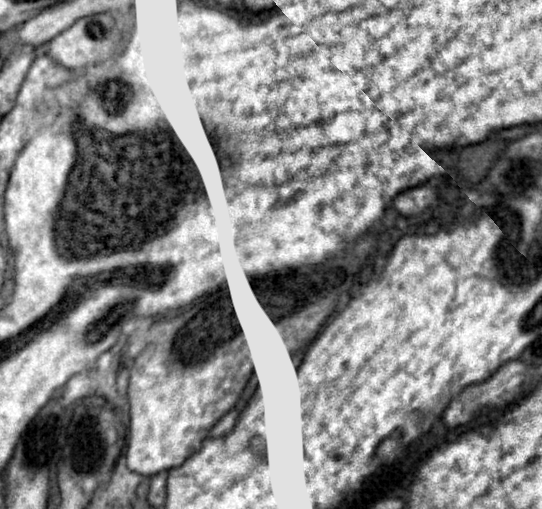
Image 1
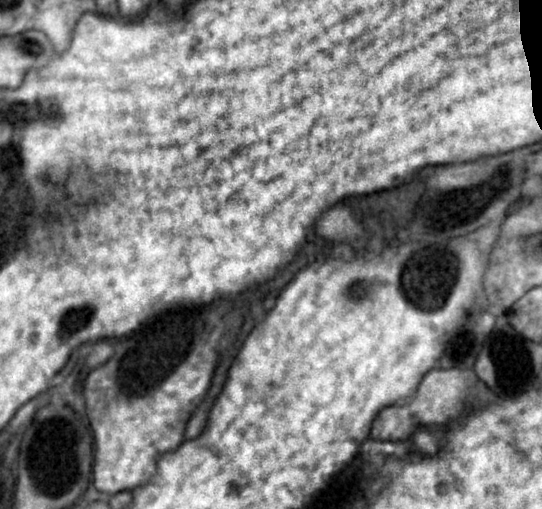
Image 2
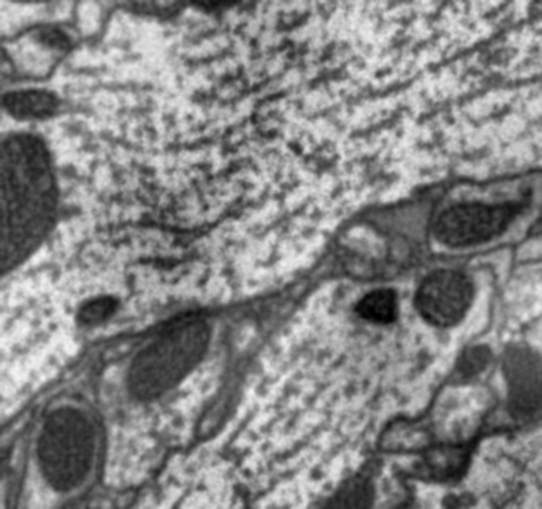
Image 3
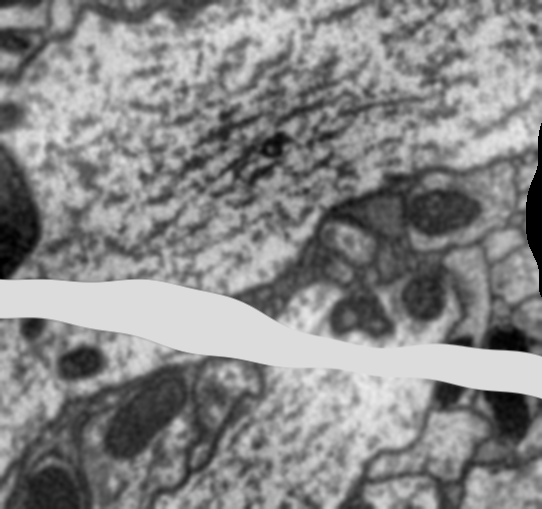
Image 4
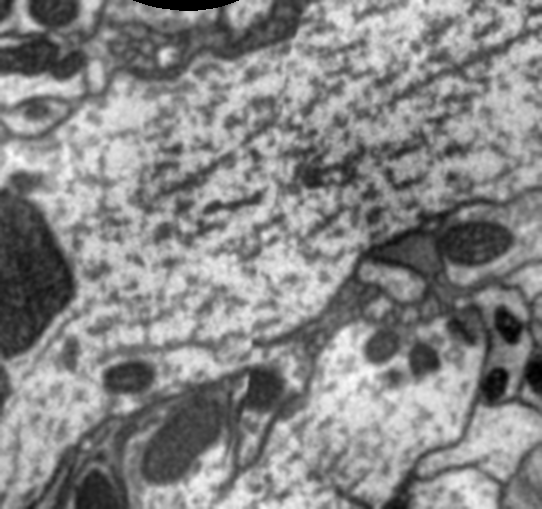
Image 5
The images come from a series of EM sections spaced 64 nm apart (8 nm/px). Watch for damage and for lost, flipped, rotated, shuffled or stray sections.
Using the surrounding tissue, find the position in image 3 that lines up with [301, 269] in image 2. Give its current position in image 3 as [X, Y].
[320, 276]

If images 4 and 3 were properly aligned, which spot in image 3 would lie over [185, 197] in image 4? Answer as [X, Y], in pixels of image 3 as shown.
[207, 189]

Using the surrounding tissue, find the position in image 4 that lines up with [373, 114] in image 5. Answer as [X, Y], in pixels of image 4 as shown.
[334, 88]

